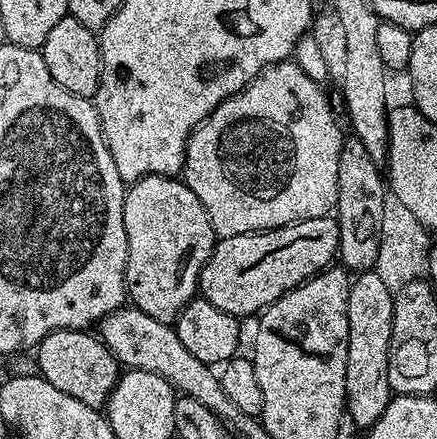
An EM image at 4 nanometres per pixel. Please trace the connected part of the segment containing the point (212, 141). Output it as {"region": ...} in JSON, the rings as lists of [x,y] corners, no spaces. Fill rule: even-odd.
{"region":[[[293,60],[278,62],[275,66],[269,66],[267,70],[261,70],[239,94],[234,94],[228,100],[224,100],[190,133],[181,177],[184,179],[186,186],[192,188],[192,192],[196,192],[196,200],[200,200],[200,204],[204,204],[204,208],[208,212],[208,220],[218,238],[251,234],[253,230],[275,230],[300,220],[325,218],[337,207],[338,161],[342,151],[344,131],[338,127],[338,122],[334,119],[334,110],[330,107],[330,102],[326,99],[326,94],[322,89],[323,87],[319,83],[313,82],[298,67],[297,62]]]}

